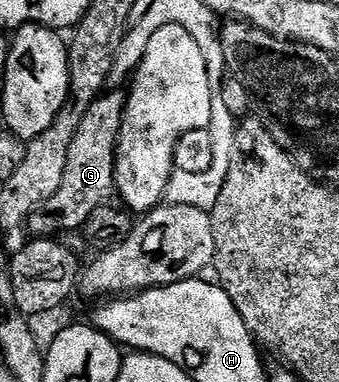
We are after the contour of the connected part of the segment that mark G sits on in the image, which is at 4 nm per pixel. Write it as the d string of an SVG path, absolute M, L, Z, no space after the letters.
M108 90L86 110L74 143L70 145L70 158L66 162L66 174L58 194L50 198L34 214L30 214L26 228L36 238L56 238L59 232L83 229L86 218L98 210L98 206L109 203L116 192L116 143L124 117L126 96L120 90Z

